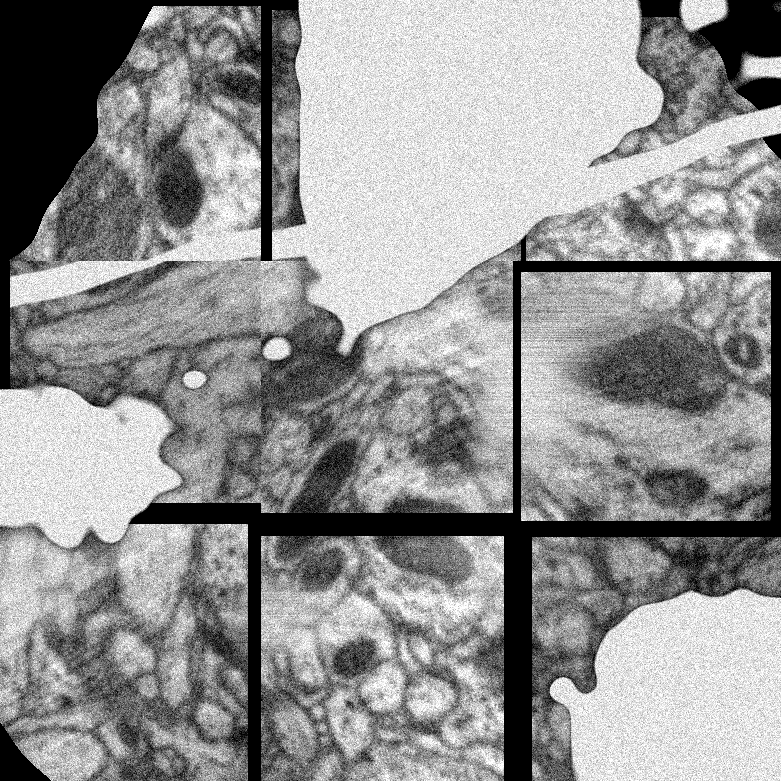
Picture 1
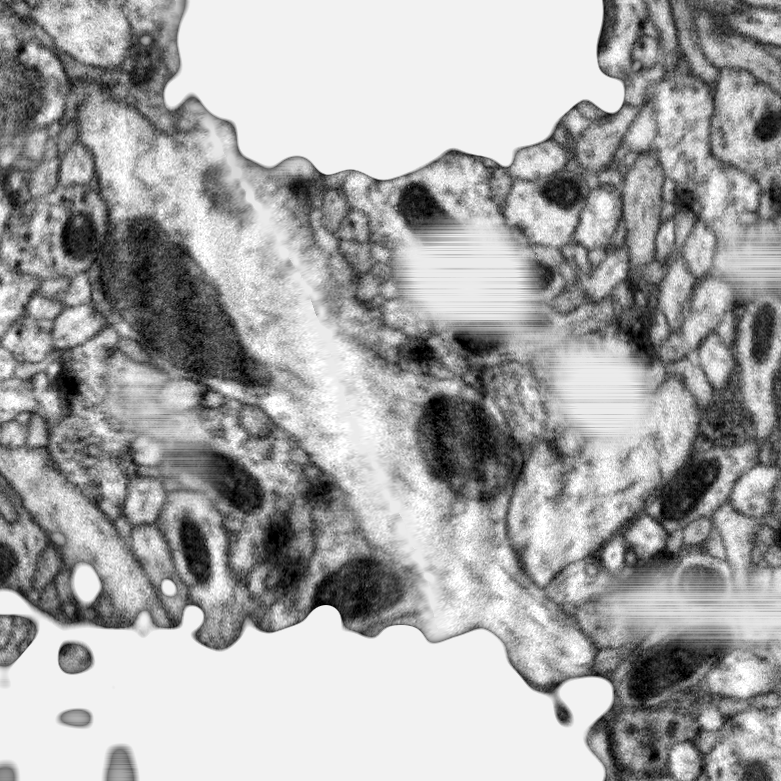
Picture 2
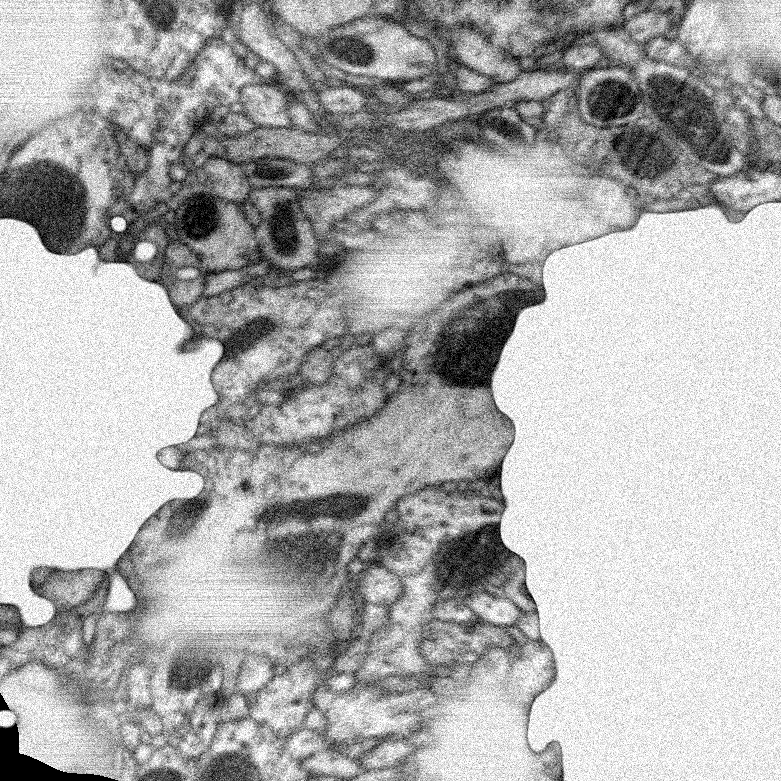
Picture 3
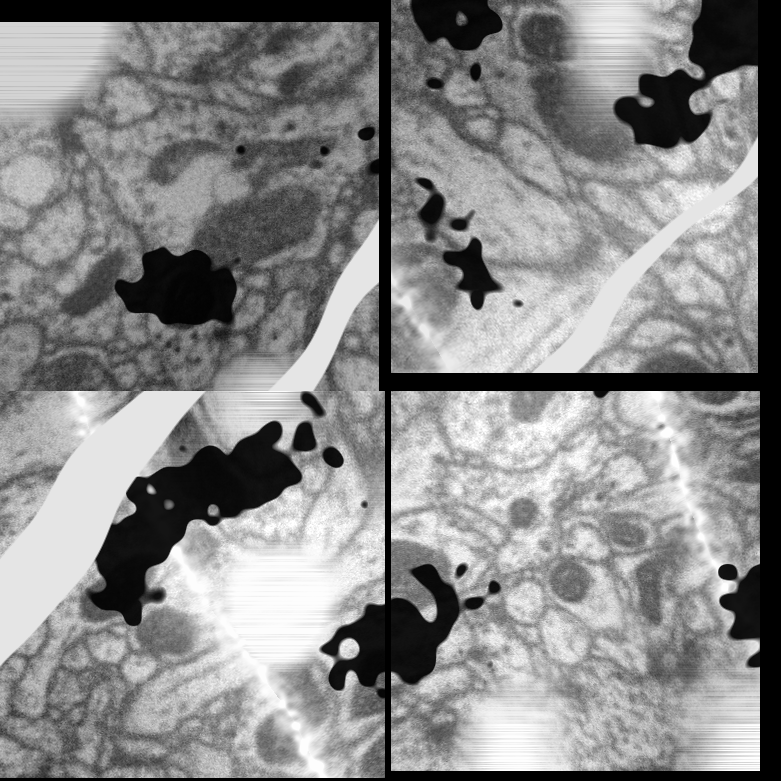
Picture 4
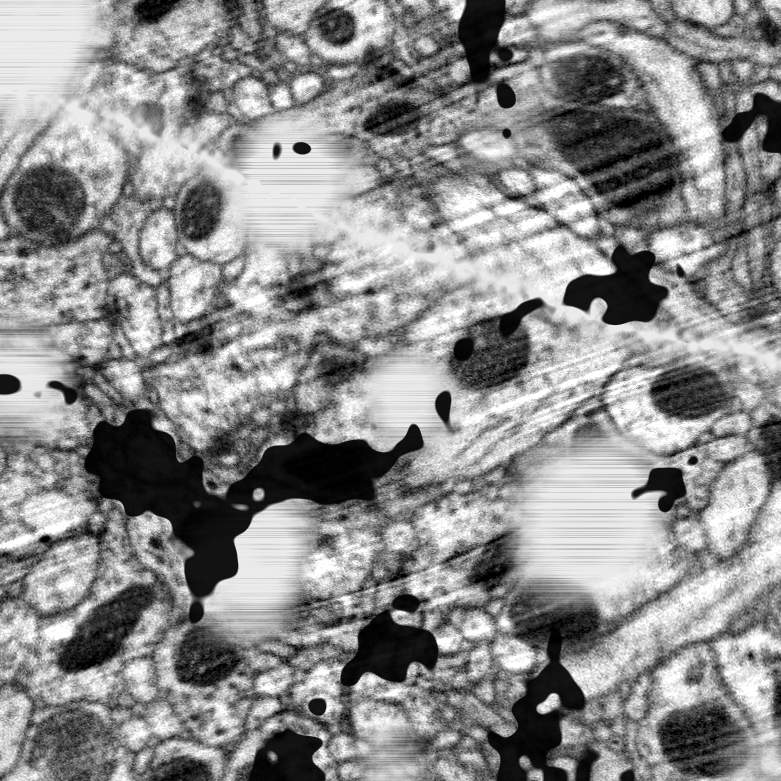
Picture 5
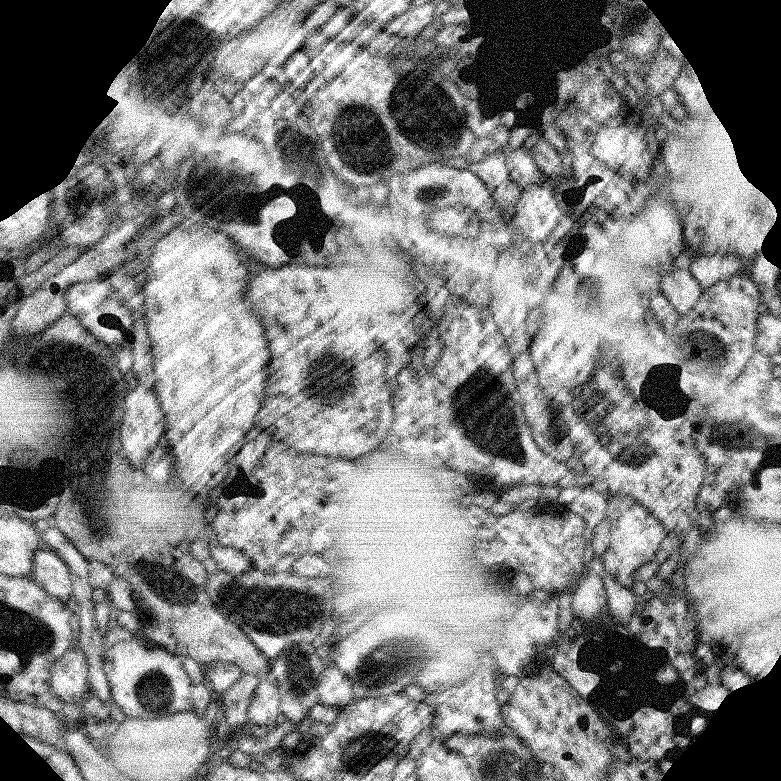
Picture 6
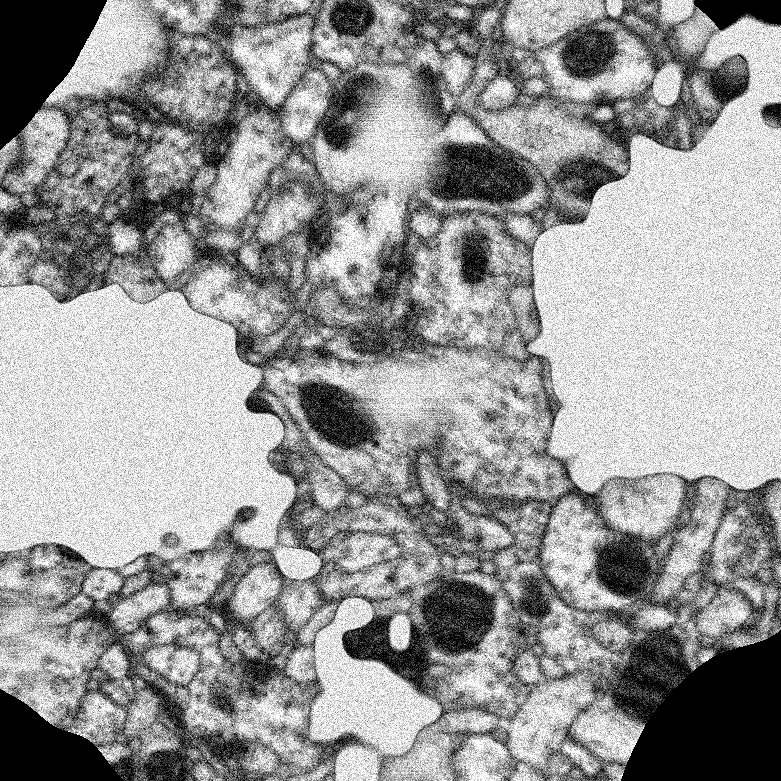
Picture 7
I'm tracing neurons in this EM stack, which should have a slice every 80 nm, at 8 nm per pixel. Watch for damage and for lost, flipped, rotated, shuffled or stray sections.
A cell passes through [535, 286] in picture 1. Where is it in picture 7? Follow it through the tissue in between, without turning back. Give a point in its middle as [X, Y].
[257, 590]

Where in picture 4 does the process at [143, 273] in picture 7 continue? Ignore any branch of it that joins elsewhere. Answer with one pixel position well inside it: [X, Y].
[125, 97]

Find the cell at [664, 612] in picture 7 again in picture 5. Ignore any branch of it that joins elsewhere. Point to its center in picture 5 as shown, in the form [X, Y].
[735, 424]

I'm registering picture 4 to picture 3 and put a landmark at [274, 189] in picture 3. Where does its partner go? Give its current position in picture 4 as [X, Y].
[636, 556]

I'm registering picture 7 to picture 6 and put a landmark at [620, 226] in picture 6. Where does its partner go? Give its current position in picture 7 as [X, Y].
[171, 607]

